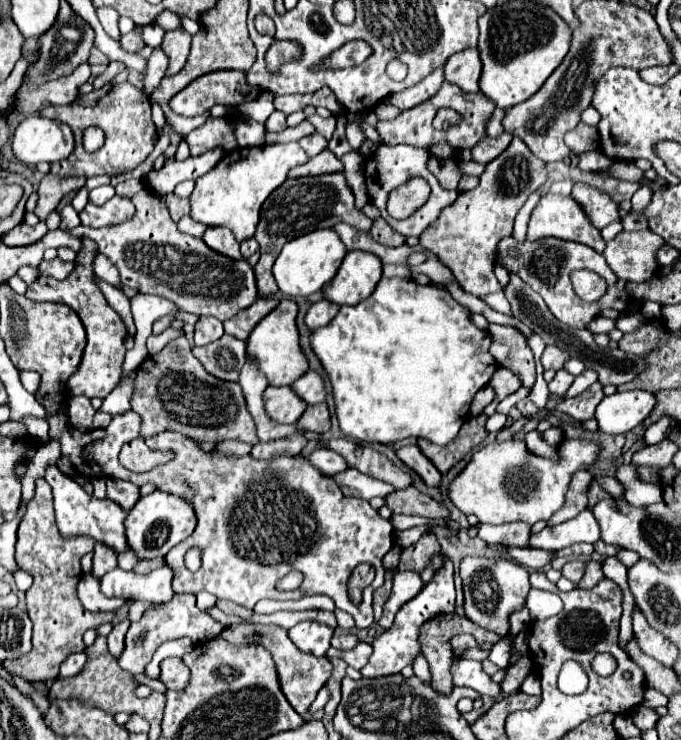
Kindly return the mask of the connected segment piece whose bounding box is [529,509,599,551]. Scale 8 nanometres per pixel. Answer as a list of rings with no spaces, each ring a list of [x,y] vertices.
[[[585,509],[583,513],[579,513],[577,517],[561,523],[561,525],[553,525],[553,527],[545,527],[543,531],[535,533],[529,537],[529,545],[532,548],[540,549],[553,549],[553,551],[559,551],[563,547],[571,547],[573,543],[595,543],[599,541],[599,523],[595,521],[591,509]]]

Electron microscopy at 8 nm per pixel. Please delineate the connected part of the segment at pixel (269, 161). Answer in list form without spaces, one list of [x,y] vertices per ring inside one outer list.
[[[277,143],[235,149],[227,153],[219,165],[195,181],[191,217],[205,225],[221,225],[233,231],[237,241],[255,235],[263,201],[285,181],[289,169],[307,163],[309,157],[299,143]]]

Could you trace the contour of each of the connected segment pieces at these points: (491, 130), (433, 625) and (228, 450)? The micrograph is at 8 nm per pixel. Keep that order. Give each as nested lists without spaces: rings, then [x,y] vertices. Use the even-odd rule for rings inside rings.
[[[499,109],[493,111],[493,115],[491,115],[489,123],[487,123],[487,135],[489,137],[497,137],[497,135],[501,135],[505,131],[503,129],[503,117],[505,117],[505,111],[499,111]]]
[[[449,613],[437,615],[435,619],[425,621],[423,627],[419,629],[419,643],[421,643],[421,651],[423,651],[425,659],[429,661],[431,675],[433,675],[433,687],[435,687],[437,691],[451,691],[451,687],[453,687],[453,679],[451,679],[451,657],[453,657],[453,653],[451,653],[451,647],[449,647],[447,641],[449,641],[453,635],[459,635],[459,633],[471,634],[478,643],[490,642],[492,644],[496,644],[508,636],[505,635],[501,637],[495,632],[483,629],[475,625],[472,621],[469,621],[466,617],[457,615],[457,613],[453,613],[453,615],[449,615]]]
[[[223,441],[223,443],[217,443],[213,447],[213,451],[221,451],[225,455],[249,455],[251,445],[249,443],[241,443],[241,441]]]

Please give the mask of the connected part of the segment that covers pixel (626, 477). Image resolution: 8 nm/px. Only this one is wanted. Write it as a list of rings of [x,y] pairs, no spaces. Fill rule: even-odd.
[[[623,465],[616,469],[616,477],[625,487],[626,500],[637,507],[664,502],[665,496],[660,483],[645,483],[639,480],[636,466]]]

